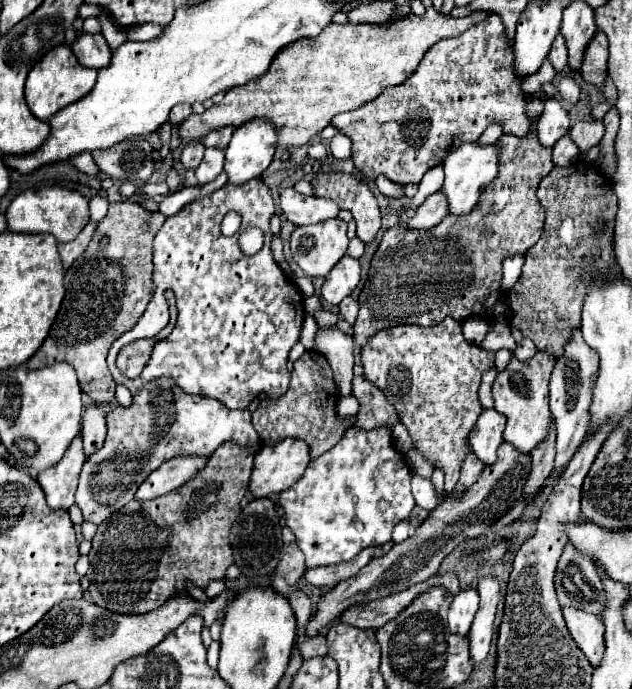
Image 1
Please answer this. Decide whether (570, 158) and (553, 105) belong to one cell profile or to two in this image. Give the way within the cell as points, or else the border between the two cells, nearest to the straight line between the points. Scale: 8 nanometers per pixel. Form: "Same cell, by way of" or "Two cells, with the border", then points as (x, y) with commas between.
Two cells, with the border (553, 148), (558, 143), (558, 140), (560, 140), (560, 138), (564, 134), (569, 133)

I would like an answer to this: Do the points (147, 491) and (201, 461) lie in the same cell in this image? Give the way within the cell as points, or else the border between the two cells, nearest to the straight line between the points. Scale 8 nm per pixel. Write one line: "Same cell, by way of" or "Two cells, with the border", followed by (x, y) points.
Same cell, by way of (149, 493)

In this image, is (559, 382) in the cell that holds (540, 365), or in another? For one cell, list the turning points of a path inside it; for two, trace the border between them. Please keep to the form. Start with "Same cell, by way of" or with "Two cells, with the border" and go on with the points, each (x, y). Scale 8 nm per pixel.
Two cells, with the border (552, 424), (553, 419), (551, 419), (549, 409), (549, 381), (551, 373), (554, 371), (555, 358)

